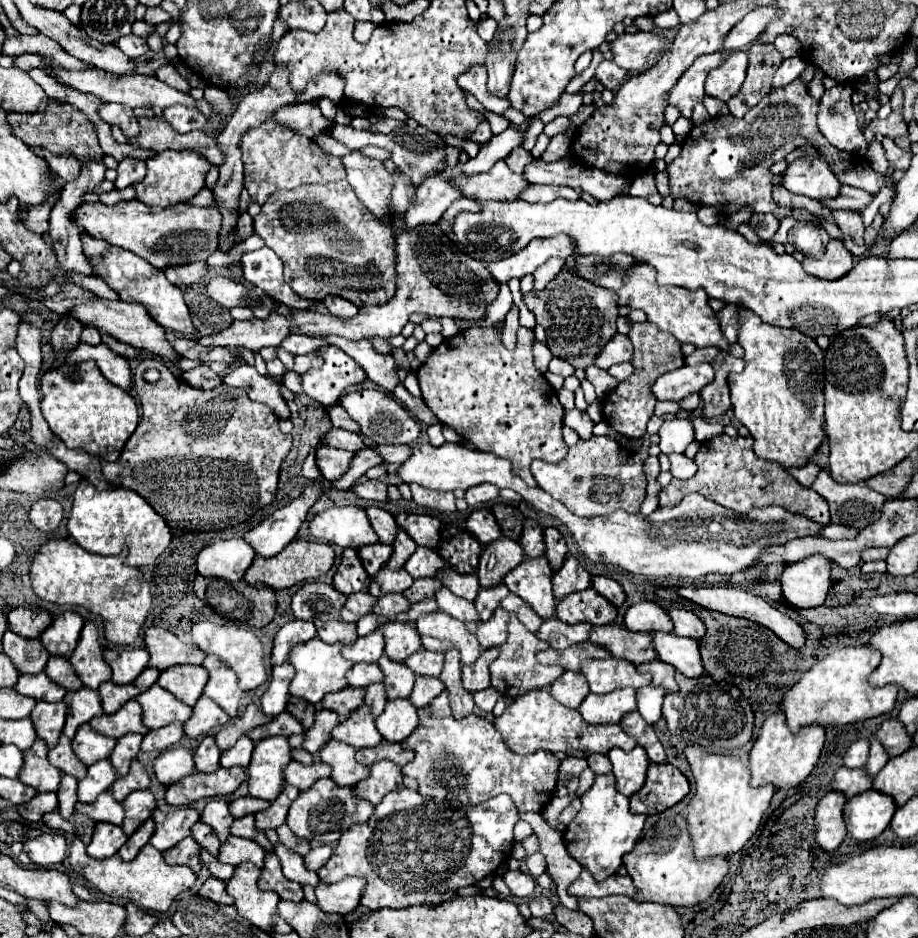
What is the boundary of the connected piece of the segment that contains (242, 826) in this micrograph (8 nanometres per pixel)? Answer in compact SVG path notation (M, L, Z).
M252 814L234 820L234 824L232 824L232 828L230 828L230 834L232 834L232 836L242 836L242 838L252 838L252 840L256 840L264 850L268 850L268 852L272 850L272 846L270 846L272 842L266 838L266 834L264 834L262 830L256 828Z

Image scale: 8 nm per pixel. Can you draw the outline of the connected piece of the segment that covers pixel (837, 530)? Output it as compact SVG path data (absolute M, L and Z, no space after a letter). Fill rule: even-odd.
M828 524L826 528L822 528L820 536L830 538L830 540L842 540L842 538L856 538L858 530L852 526L840 526L840 524Z

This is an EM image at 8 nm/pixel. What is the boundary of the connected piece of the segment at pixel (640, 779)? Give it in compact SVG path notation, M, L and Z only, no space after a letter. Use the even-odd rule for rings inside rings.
M636 746L630 752L624 752L620 748L612 748L608 752L608 758L614 764L618 792L622 792L624 796L636 794L646 780L646 770L650 764L646 750L642 746Z

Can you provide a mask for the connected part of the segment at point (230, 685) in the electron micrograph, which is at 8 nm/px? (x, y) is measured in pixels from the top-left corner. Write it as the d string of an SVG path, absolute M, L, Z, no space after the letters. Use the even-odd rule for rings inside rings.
M208 654L206 660L202 662L202 666L210 674L204 694L208 698L212 698L220 708L224 708L224 712L228 716L236 716L238 706L240 706L240 698L244 696L244 692L238 686L236 672L228 664L220 662L220 658L216 658L214 654Z

